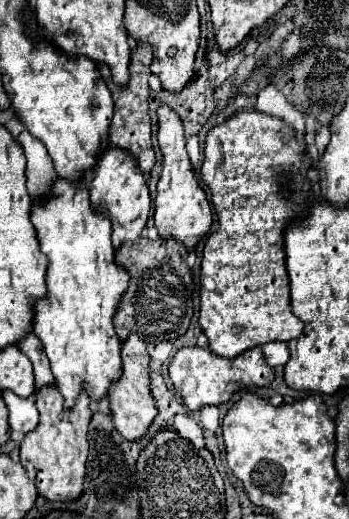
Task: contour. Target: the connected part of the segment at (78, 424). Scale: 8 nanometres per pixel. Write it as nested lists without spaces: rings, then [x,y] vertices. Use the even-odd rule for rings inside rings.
[[[55,384],[41,386],[33,392],[37,410],[39,410],[39,424],[35,430],[25,434],[21,442],[19,456],[31,462],[37,470],[37,488],[47,500],[73,500],[83,490],[83,478],[85,478],[85,462],[87,462],[87,428],[91,420],[89,410],[89,396],[83,388],[75,406],[65,408],[63,396]]]

